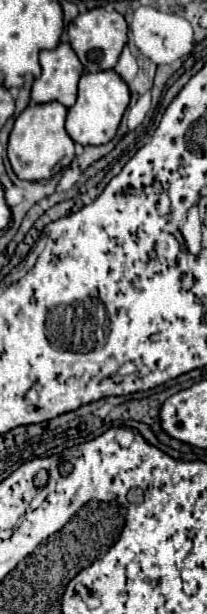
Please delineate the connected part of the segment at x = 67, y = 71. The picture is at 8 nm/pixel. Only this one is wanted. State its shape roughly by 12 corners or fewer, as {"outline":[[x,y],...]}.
{"outline":[[65,42],[39,52],[31,100],[75,104],[83,72]]}

